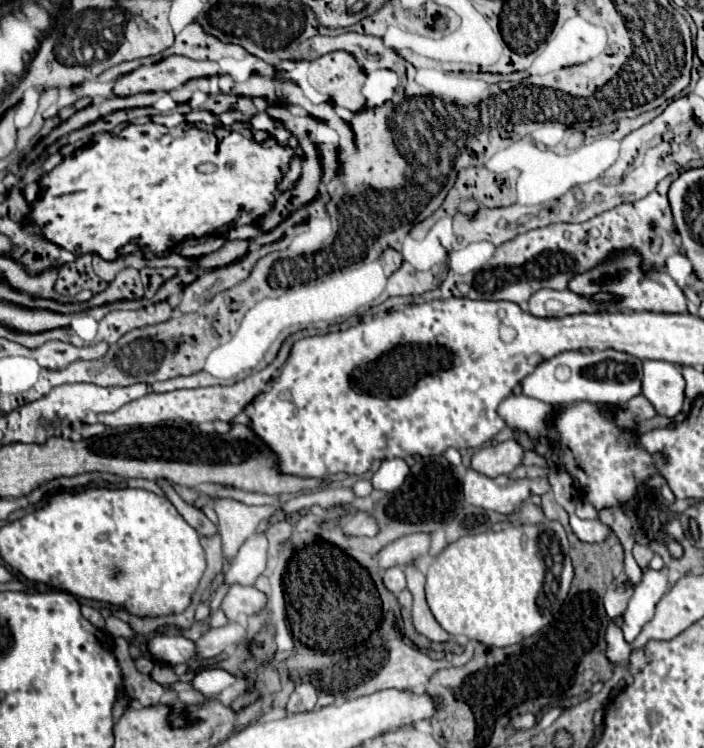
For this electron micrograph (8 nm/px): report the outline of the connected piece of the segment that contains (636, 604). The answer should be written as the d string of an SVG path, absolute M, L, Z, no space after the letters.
M650 568L644 570L644 578L640 584L636 584L634 594L622 612L622 634L628 644L632 644L638 634L642 632L644 624L652 620L656 604L662 600L662 596L668 592L668 568L654 572Z

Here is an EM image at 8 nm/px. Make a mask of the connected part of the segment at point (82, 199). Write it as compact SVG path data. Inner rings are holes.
M148 122L148 124L128 124L122 132L118 134L96 134L86 146L82 146L80 150L76 150L72 156L64 158L52 172L48 172L46 176L42 176L40 180L40 192L38 198L30 204L30 214L20 222L22 226L30 226L34 224L42 238L72 252L74 256L80 254L100 254L104 260L116 260L120 256L132 254L132 252L152 252L154 256L168 256L172 252L180 252L182 244L192 242L192 240L206 240L210 236L226 236L230 228L238 226L238 224L252 224L258 216L266 214L270 210L270 206L274 204L274 190L276 184L280 182L280 168L288 168L290 160L294 156L292 148L282 148L268 132L258 132L258 130L250 130L248 124L234 124L234 126L206 126L200 122L182 122L174 128L156 124L156 122Z

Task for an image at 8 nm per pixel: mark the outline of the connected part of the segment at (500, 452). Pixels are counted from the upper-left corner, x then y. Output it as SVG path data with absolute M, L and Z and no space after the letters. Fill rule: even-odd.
M508 440L496 446L480 448L472 454L470 468L488 476L496 478L500 474L510 474L522 460L522 446L516 440Z

